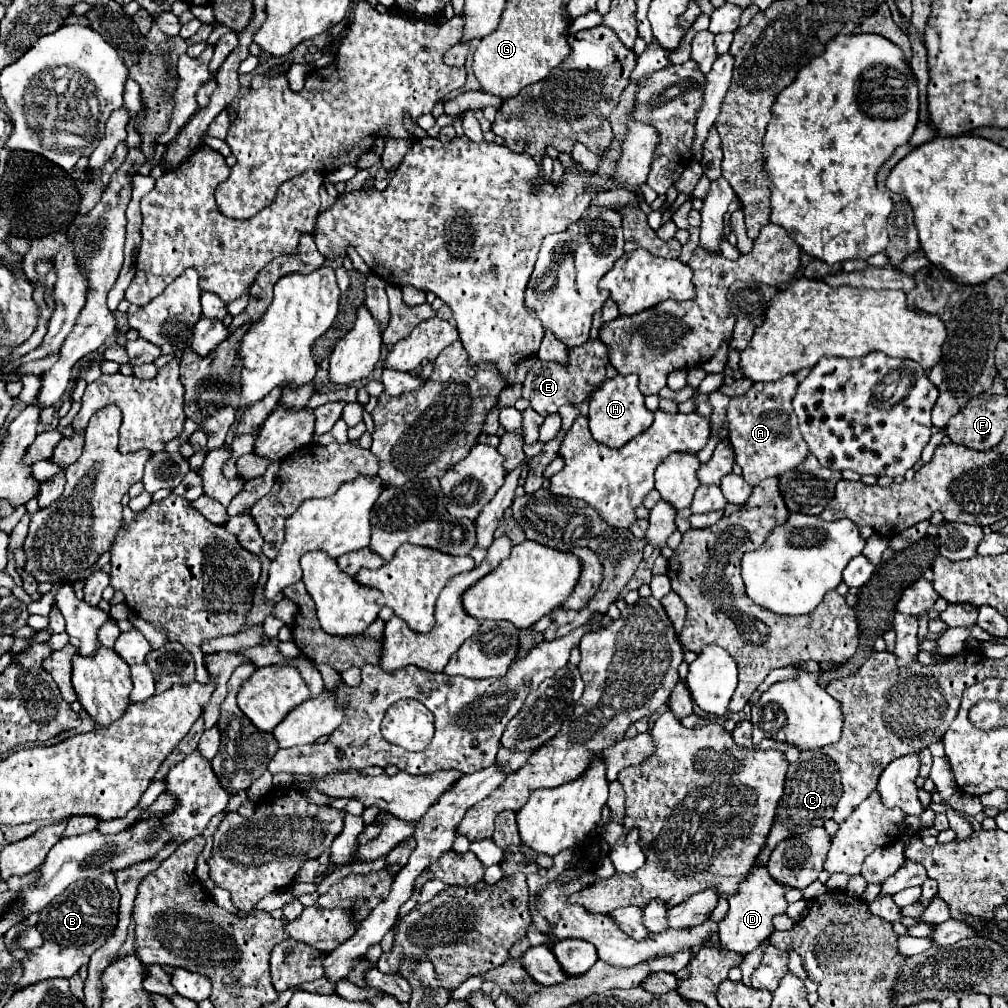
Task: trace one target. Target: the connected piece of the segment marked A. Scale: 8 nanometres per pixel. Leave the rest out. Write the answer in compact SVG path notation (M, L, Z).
M785 375L779 381L753 383L745 395L731 397L727 407L729 441L735 451L735 463L741 465L743 477L749 481L749 485L757 485L767 477L777 477L795 469L809 453L807 443L799 433L795 411L791 407L795 391L795 375Z

